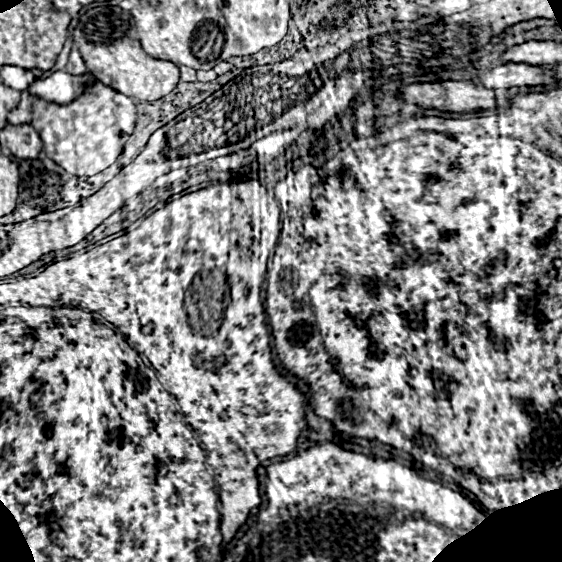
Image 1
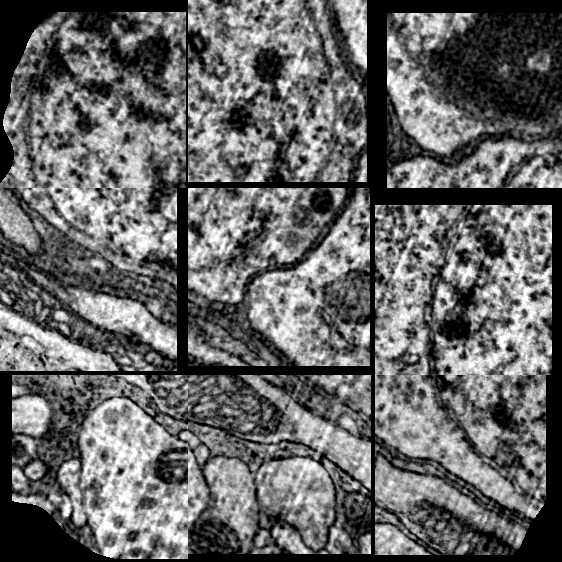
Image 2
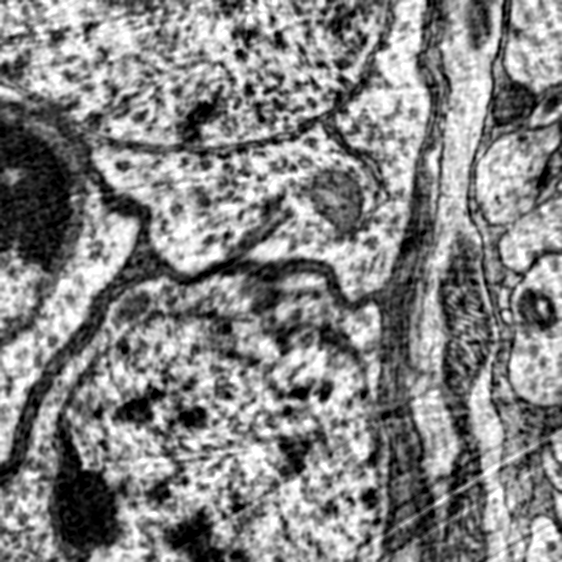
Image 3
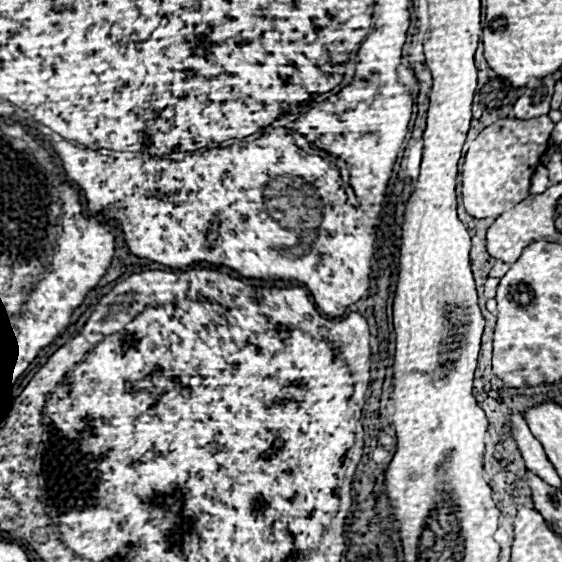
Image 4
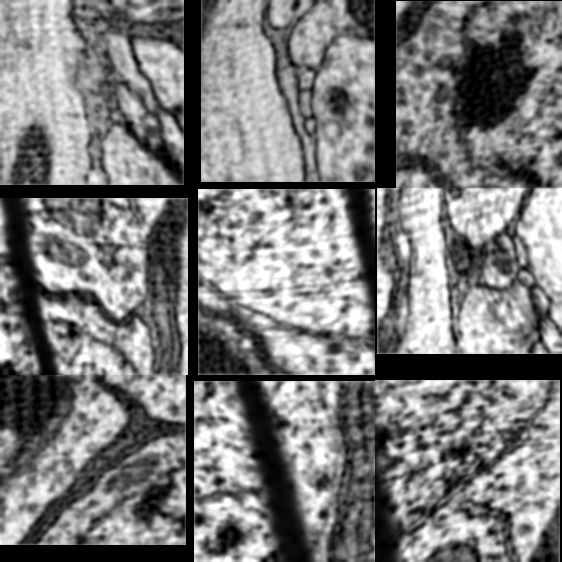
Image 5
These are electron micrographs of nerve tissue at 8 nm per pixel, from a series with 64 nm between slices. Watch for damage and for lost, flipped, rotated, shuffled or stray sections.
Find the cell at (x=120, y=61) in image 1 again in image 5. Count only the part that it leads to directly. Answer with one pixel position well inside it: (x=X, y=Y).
(x=362, y=4)

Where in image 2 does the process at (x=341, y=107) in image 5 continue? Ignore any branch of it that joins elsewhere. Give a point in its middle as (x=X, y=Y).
(x=147, y=525)

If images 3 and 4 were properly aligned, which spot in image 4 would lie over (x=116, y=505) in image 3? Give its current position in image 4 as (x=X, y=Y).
(x=94, y=471)

